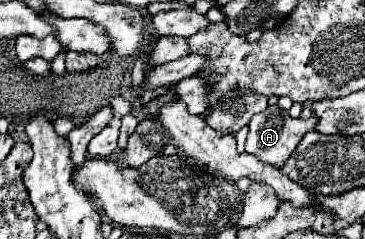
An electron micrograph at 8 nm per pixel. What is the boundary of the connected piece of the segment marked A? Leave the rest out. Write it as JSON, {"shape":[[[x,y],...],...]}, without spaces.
{"shape":[[[271,104],[265,112],[259,112],[251,118],[249,122],[249,134],[247,134],[247,142],[245,142],[245,152],[247,154],[253,154],[257,156],[261,162],[265,164],[271,164],[271,166],[277,166],[281,168],[287,158],[291,156],[291,152],[297,148],[299,140],[315,128],[315,122],[317,118],[311,116],[307,120],[301,120],[301,118],[291,118],[287,110],[281,110],[277,104]]]}

